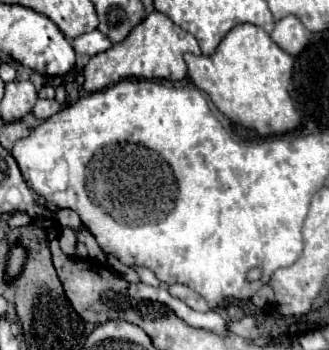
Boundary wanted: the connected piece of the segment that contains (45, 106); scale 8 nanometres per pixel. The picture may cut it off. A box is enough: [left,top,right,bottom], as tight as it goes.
[34,99,62,119]

